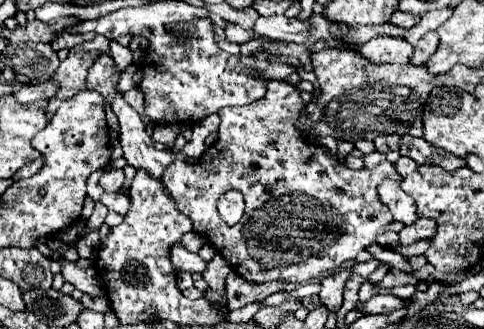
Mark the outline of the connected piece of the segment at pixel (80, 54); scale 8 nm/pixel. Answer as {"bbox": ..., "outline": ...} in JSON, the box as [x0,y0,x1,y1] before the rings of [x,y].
{"bbox":[48,36,110,118],"outline":[[[96,36],[90,42],[82,42],[74,48],[70,48],[68,58],[64,62],[60,62],[60,68],[52,76],[52,80],[60,86],[60,90],[56,92],[56,96],[52,98],[52,102],[48,106],[48,118],[56,112],[56,108],[52,108],[54,104],[68,100],[74,94],[86,90],[88,66],[92,66],[92,62],[98,58],[98,54],[110,54],[110,40],[104,36]]]}

